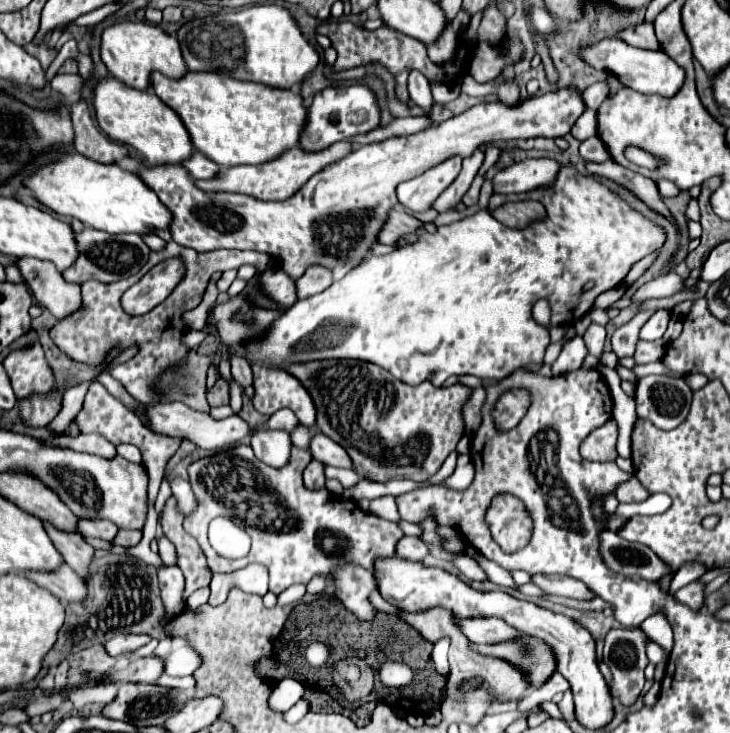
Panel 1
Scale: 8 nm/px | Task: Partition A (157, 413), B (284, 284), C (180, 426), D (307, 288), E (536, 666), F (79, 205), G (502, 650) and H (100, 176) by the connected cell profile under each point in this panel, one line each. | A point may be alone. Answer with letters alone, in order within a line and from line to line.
A C
B
D
E G
F H

